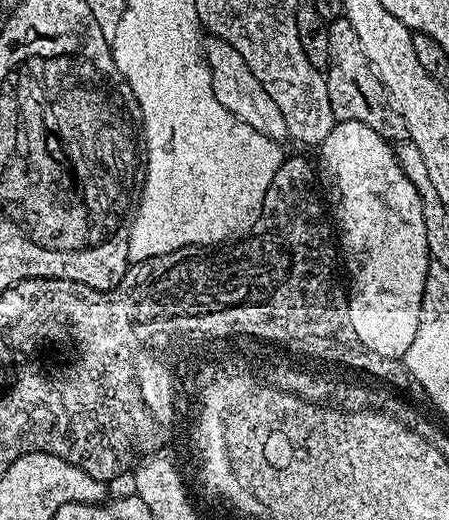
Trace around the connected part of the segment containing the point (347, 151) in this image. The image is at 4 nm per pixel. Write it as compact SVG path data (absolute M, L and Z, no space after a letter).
M337 121L328 138L324 138L320 145L320 152L320 184L324 189L325 199L334 203L332 224L336 229L336 244L340 249L345 271L346 268L350 271L348 297L354 340L362 344L368 353L403 359L408 346L412 346L412 338L416 338L416 330L424 323L422 295L424 278L431 262L428 238L424 234L420 194L416 194L416 188L412 186L412 182L408 182L404 170L400 170L391 141L380 138L376 130L368 130L364 122Z

